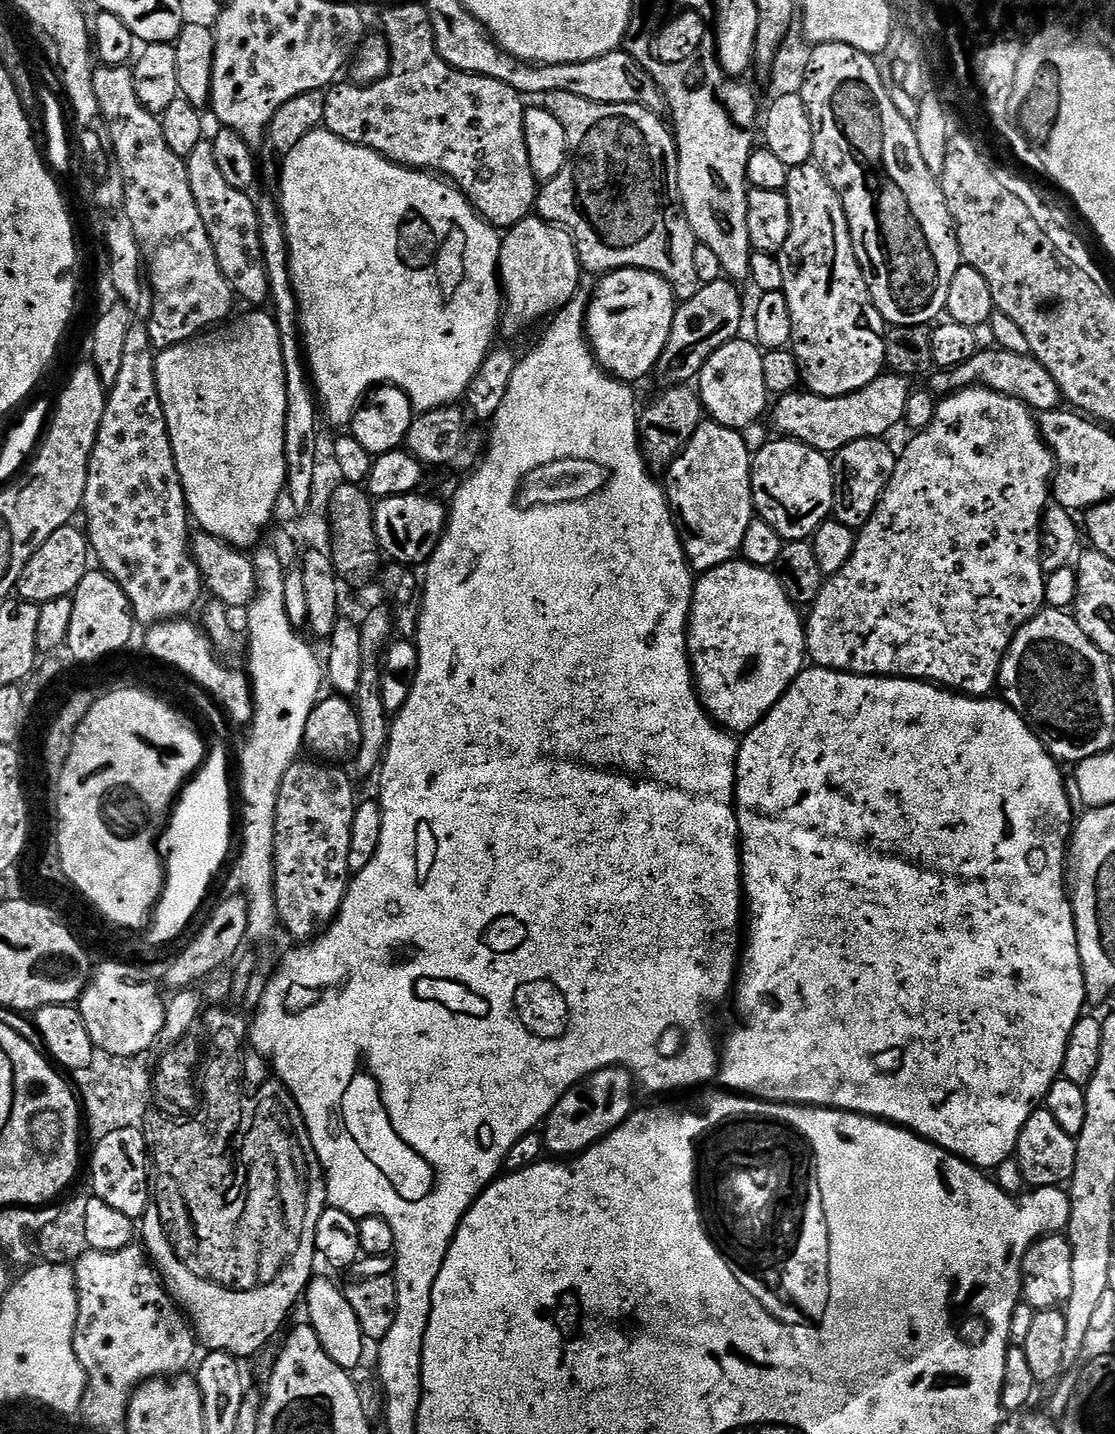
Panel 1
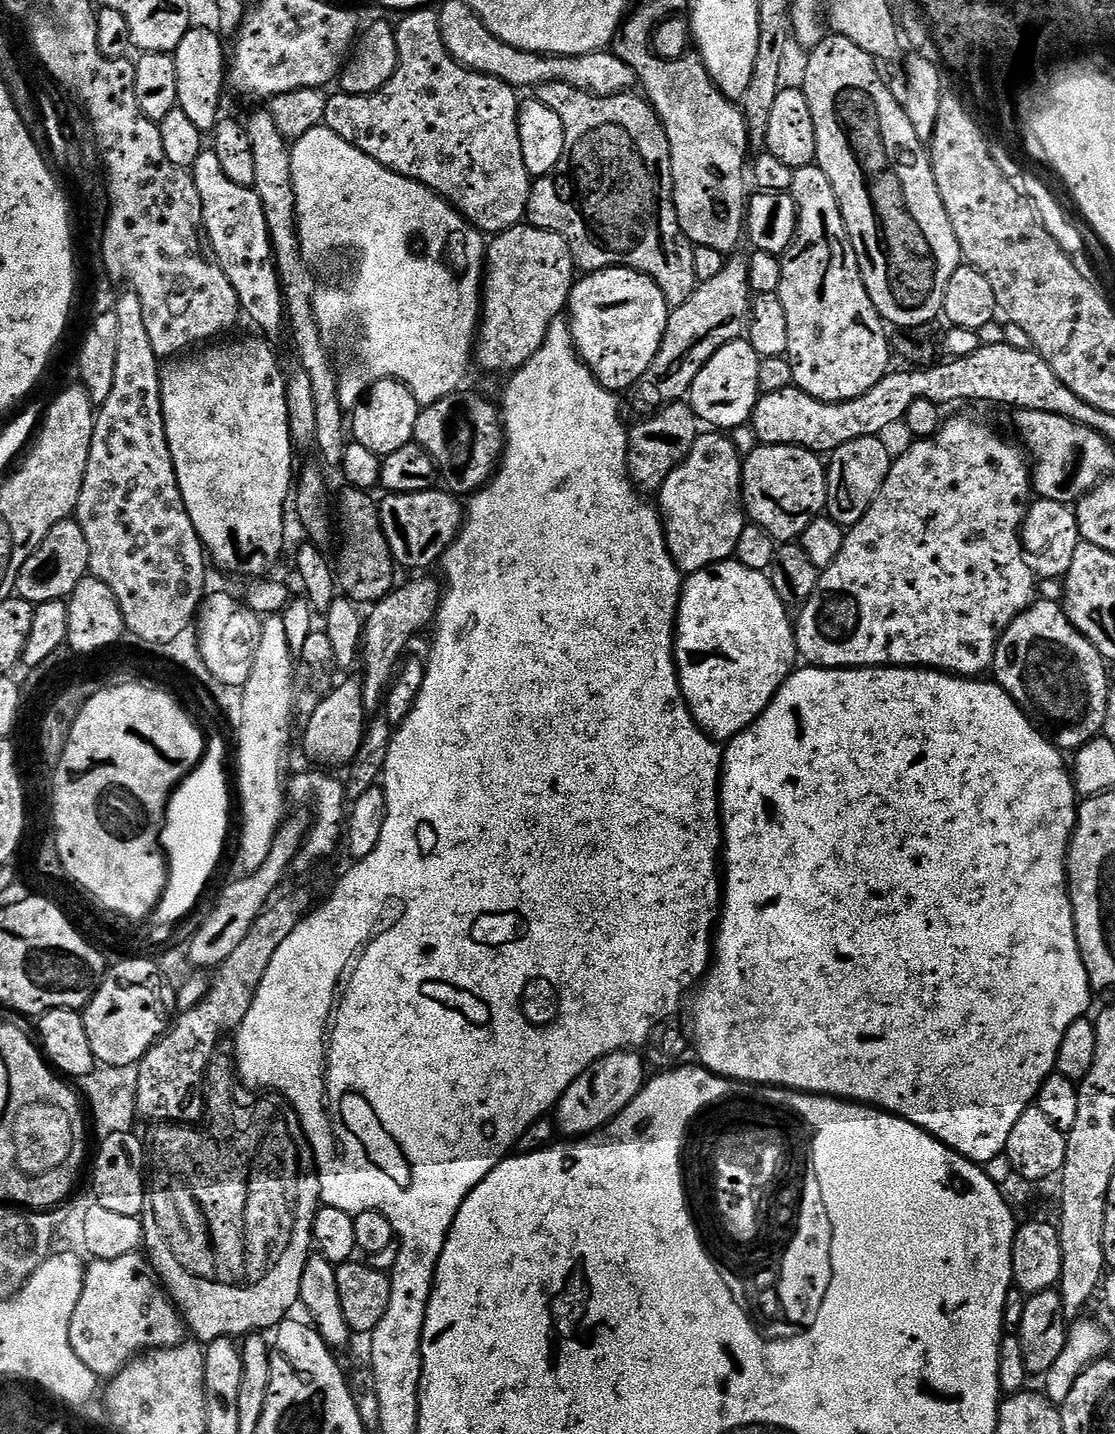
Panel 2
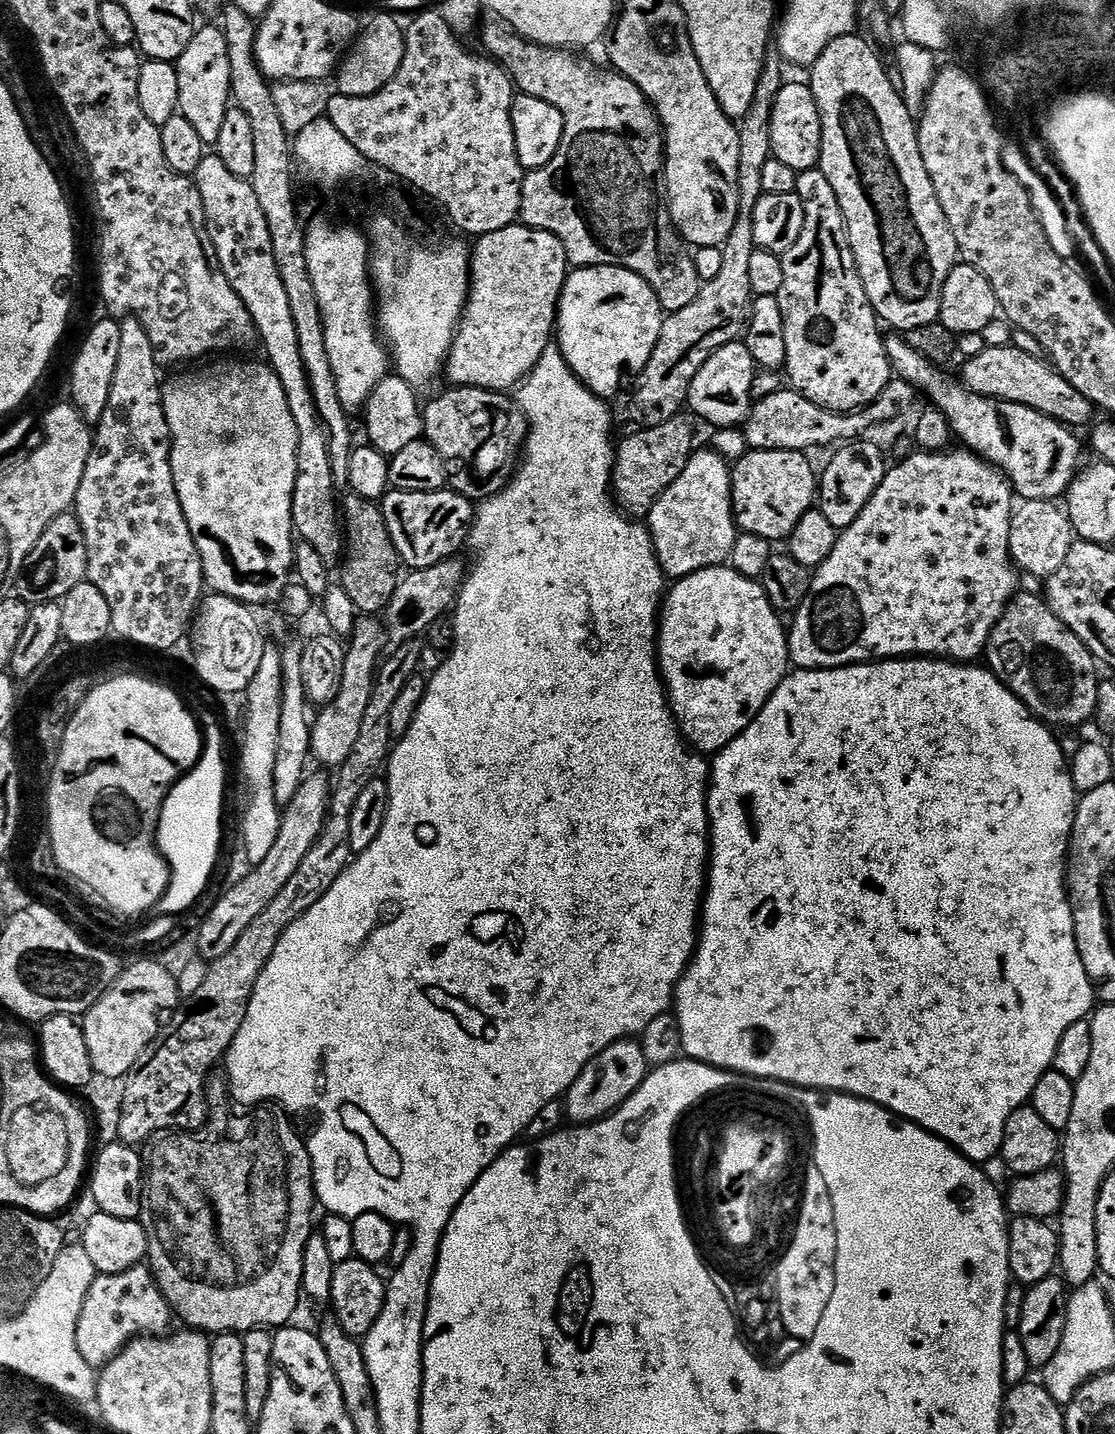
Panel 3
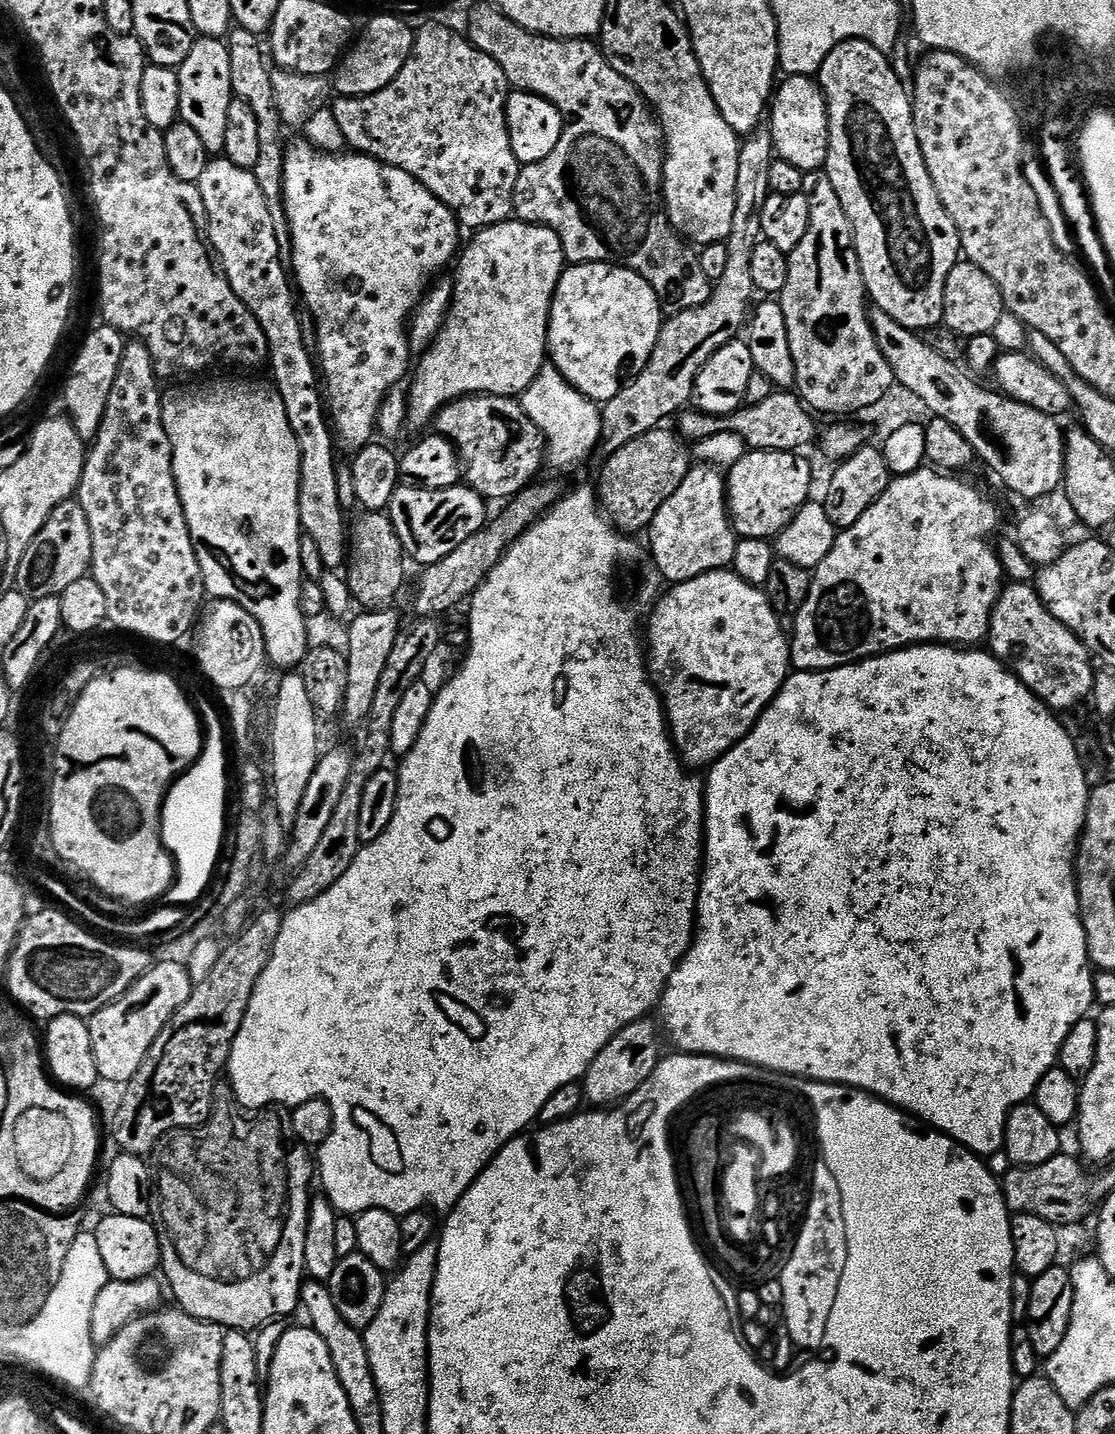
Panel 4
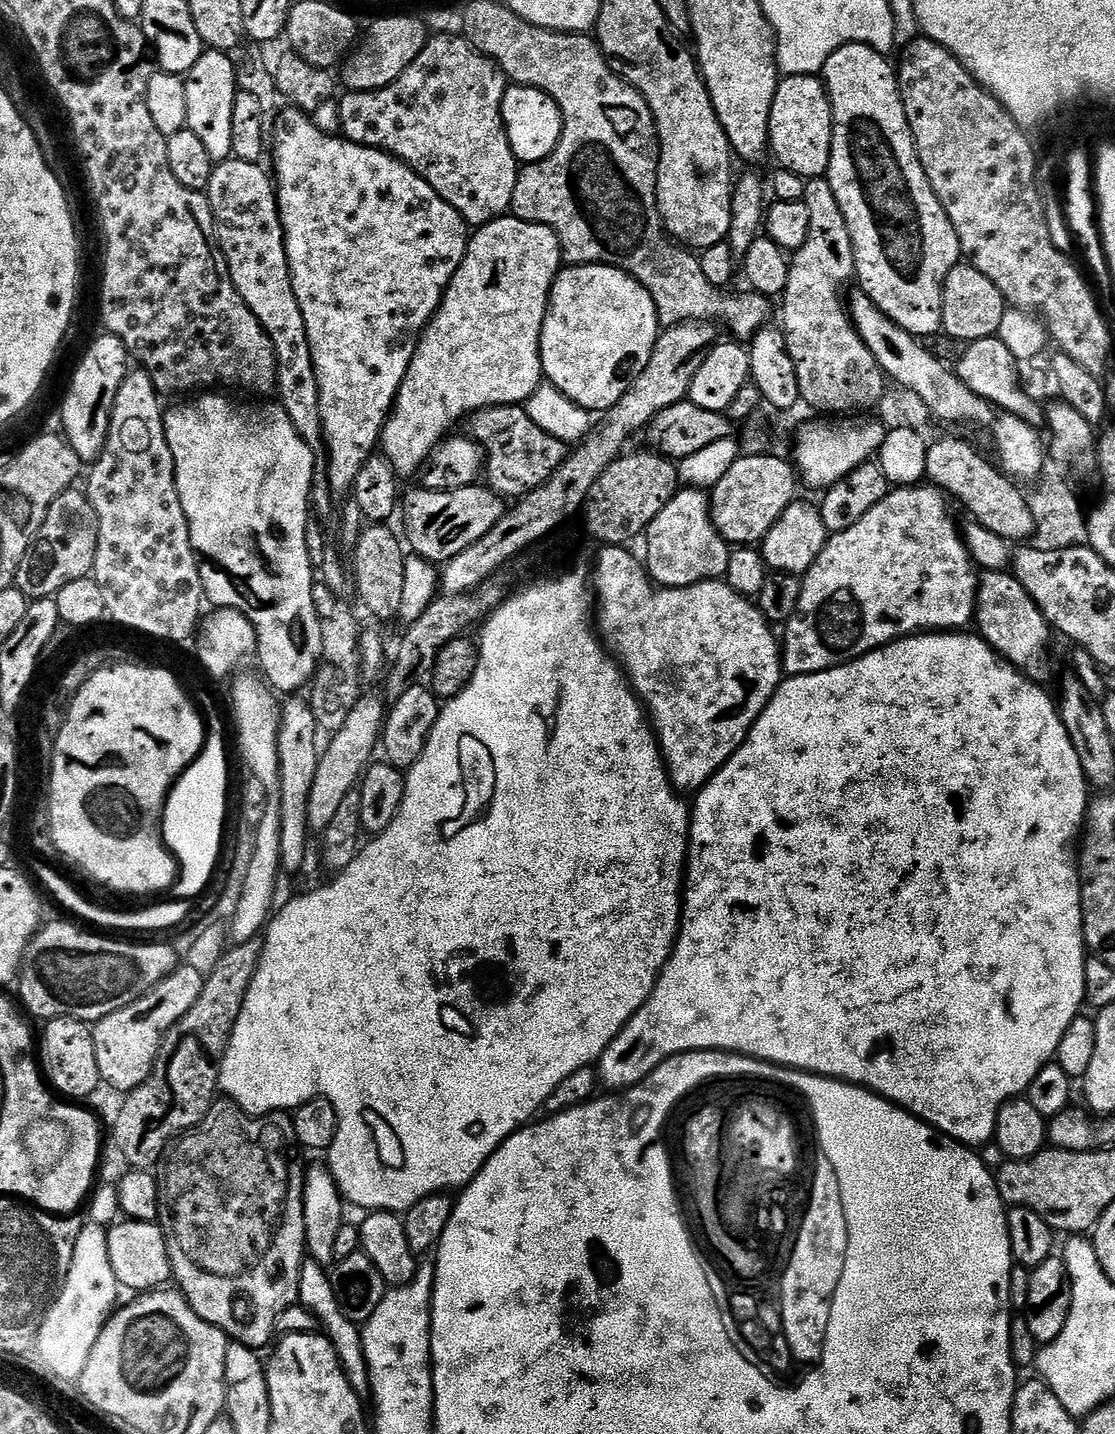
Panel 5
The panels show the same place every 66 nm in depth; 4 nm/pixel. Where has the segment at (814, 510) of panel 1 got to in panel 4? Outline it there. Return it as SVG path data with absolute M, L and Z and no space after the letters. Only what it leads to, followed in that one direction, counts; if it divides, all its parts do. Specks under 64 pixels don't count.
M745 451L743 458L726 472L726 505L728 518L732 522L732 531L737 537L749 540L771 541L796 516L802 505L809 503L812 492L812 468L796 452L757 452Z

